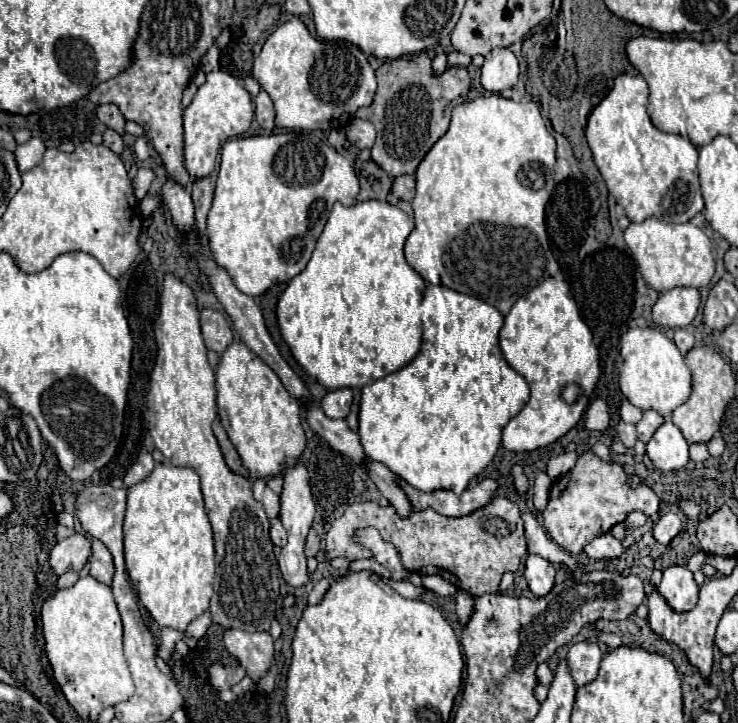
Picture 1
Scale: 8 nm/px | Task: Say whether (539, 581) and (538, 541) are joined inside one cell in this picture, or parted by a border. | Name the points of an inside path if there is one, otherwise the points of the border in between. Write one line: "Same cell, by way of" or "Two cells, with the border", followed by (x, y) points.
Two cells, with the border (527, 554), (539, 555), (539, 557), (547, 559), (548, 561), (553, 563), (553, 565), (559, 568)

